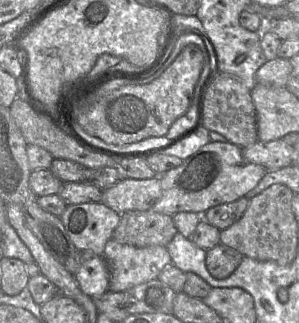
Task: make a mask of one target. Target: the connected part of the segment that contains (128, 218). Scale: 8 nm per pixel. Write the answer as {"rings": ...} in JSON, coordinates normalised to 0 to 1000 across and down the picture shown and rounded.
{"rings":[[[508,647],[431,653],[405,663],[401,687],[378,718],[378,740],[462,768],[559,765],[592,718],[579,669]]]}

